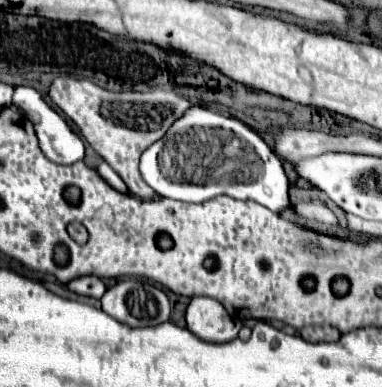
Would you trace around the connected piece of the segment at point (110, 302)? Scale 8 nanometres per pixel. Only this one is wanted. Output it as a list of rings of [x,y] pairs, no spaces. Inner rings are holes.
[[[125,279],[105,291],[103,311],[129,327],[151,327],[165,323],[171,313],[165,291],[135,279]]]

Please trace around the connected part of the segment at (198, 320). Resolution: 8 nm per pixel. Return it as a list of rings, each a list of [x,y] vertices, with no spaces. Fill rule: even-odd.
[[[193,297],[185,319],[191,333],[211,343],[233,341],[241,329],[241,321],[235,321],[225,307],[211,297]]]

